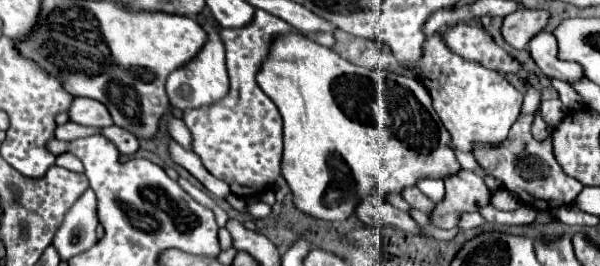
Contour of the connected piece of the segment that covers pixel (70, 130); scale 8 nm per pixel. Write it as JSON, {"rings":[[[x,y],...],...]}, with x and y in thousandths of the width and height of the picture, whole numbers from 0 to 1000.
{"rings":[[[115,455],[108,470],[95,470],[92,523],[98,523],[98,530],[122,530],[122,523],[148,515],[148,508],[158,508],[158,500],[168,500],[168,492],[158,485],[158,477],[138,477],[138,470],[125,470],[125,462]]]}

